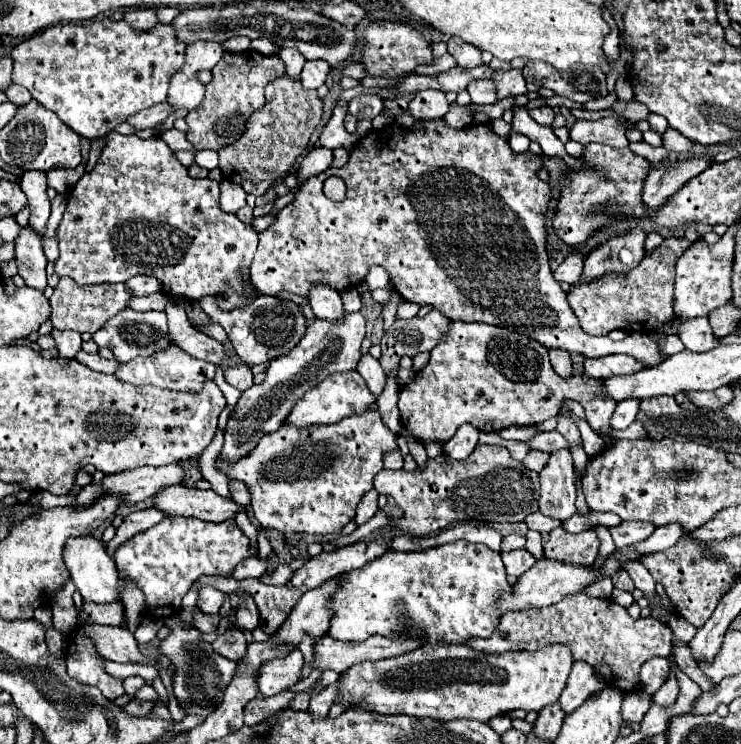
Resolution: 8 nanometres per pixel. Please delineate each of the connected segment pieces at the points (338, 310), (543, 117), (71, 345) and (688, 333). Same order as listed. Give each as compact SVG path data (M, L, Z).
M313 286L313 290L309 292L309 304L315 316L327 322L343 322L345 318L341 296L329 286Z
M541 106L541 108L533 108L529 110L529 116L539 122L539 124L545 124L545 126L551 126L553 120L555 120L555 112L551 106Z
M53 330L51 334L57 340L59 356L75 358L75 354L81 350L81 334L75 334L75 332L59 332L59 330Z
M707 318L685 320L683 326L679 326L677 336L685 344L685 348L689 348L693 352L705 352L705 350L711 350L713 346L717 346Z

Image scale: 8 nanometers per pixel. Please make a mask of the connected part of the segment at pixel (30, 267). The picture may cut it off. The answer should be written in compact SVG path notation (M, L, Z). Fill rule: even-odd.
M21 228L19 236L15 238L15 260L19 266L19 276L25 280L25 284L37 290L45 290L47 258L43 254L41 236L37 232Z

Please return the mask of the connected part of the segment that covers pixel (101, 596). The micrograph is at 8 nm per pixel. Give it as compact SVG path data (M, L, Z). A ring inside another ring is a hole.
M85 536L85 538L73 538L69 540L69 544L65 546L65 566L71 572L71 578L77 586L77 590L81 592L83 600L87 602L95 602L95 604L109 604L115 602L119 598L119 572L115 568L115 562L107 556L103 542L95 540L93 536Z

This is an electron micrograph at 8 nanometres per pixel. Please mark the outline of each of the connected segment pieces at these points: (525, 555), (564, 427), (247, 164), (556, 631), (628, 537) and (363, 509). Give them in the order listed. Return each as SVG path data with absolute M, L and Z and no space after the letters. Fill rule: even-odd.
M525 548L513 550L513 552L501 552L501 558L505 562L507 574L511 574L511 576L521 576L523 572L527 572L537 562L533 558L533 554L529 554Z
M559 416L557 432L561 432L561 434L563 434L563 438L569 442L569 446L577 446L577 444L581 444L579 428L577 428L577 424L575 424L569 416Z
M281 76L269 82L265 88L267 104L255 112L249 120L245 134L225 150L219 152L219 168L227 180L245 186L255 196L263 194L263 184L275 184L293 166L295 158L307 148L315 126L323 114L323 102L317 98L315 90L303 90L299 80Z
M583 592L569 594L561 602L541 610L507 612L501 616L499 626L489 638L469 638L465 646L473 650L487 650L505 654L509 650L539 650L547 644L565 644L571 648L573 660L583 660L597 670L597 674L621 692L637 690L639 668L653 656L669 656L671 628L655 618L633 620L623 606L611 598L591 598Z
M621 522L619 526L609 528L609 532L611 532L611 536L613 536L615 544L617 544L617 548L625 548L625 546L629 546L633 542L641 542L653 530L655 530L655 526L649 524L649 522Z
M369 490L369 492L365 492L365 496L361 498L361 502L359 502L359 506L357 506L357 516L355 516L357 524L367 522L367 520L379 510L379 508L377 508L377 498L379 498L377 490Z

